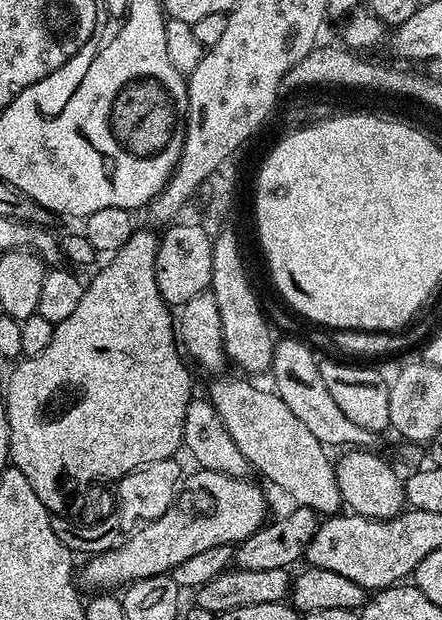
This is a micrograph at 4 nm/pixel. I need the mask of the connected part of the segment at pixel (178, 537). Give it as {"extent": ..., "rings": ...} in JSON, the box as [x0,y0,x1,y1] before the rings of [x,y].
{"extent":[81,470,267,590],"rings":[[[202,470],[196,473],[196,476],[186,477],[175,503],[161,514],[161,518],[134,529],[128,540],[126,537],[109,551],[94,553],[88,559],[91,561],[81,568],[82,583],[84,580],[89,587],[95,588],[91,590],[115,590],[134,580],[171,574],[193,554],[213,546],[234,546],[263,527],[267,500],[257,485],[250,484],[250,479]]]}

